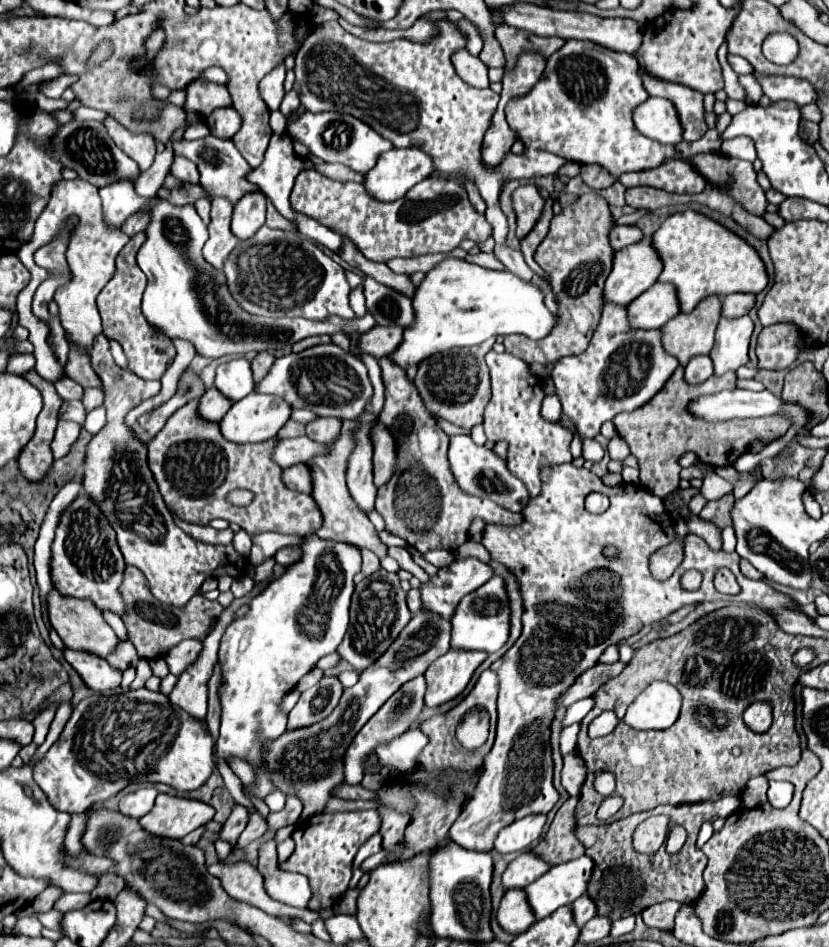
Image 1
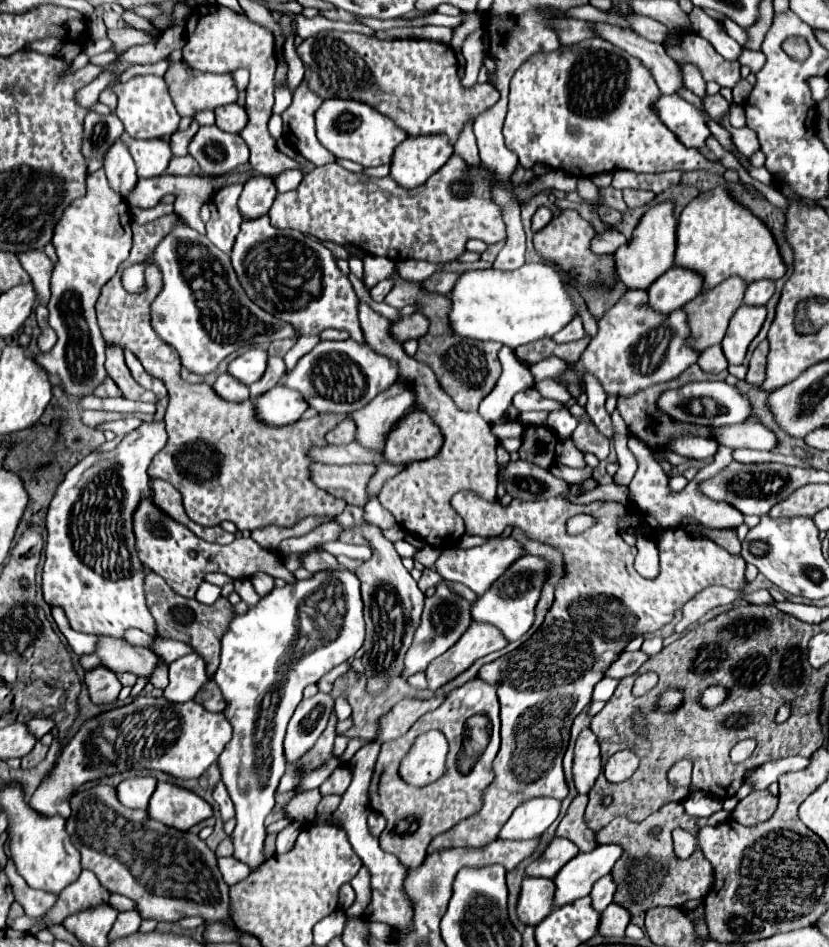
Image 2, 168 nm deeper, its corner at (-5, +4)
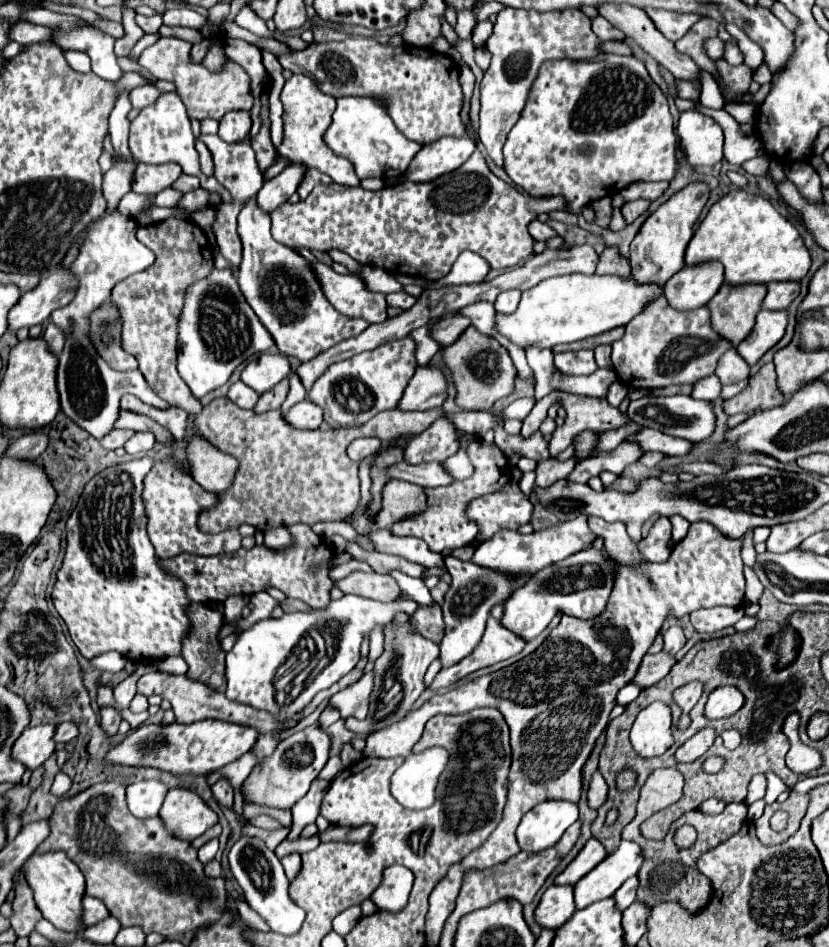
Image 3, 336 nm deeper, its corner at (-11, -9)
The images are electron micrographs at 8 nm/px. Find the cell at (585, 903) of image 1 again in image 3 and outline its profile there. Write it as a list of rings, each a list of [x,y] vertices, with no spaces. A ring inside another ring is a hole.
[[[632,876],[632,878],[628,878],[628,880],[614,892],[612,898],[616,900],[616,908],[618,908],[618,910],[628,908],[628,906],[636,900],[636,888],[638,888],[638,878]]]

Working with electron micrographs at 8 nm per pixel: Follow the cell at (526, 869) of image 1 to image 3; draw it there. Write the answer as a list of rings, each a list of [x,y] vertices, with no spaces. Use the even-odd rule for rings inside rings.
[[[590,838],[584,848],[578,852],[578,856],[566,866],[566,870],[562,874],[556,876],[554,884],[560,886],[560,884],[576,884],[582,876],[586,876],[596,864],[600,864],[602,860],[606,858],[606,850],[604,846],[596,840],[596,838]]]

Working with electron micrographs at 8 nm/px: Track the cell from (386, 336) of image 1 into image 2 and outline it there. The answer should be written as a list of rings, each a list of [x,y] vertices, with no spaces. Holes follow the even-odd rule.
[[[414,313],[410,317],[402,317],[400,321],[392,323],[392,335],[398,341],[420,339],[422,335],[426,335],[426,331],[428,331],[428,321],[426,321],[426,315],[422,313]]]

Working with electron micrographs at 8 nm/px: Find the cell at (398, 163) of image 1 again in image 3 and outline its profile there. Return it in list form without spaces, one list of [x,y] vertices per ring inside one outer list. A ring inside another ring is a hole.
[[[468,136],[440,138],[428,146],[422,146],[422,150],[412,158],[408,170],[404,172],[404,178],[410,182],[432,182],[442,174],[460,168],[474,150],[476,144],[468,140]]]

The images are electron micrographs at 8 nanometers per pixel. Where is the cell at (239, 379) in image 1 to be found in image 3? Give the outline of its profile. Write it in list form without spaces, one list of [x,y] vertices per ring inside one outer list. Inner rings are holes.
[[[260,354],[242,370],[242,382],[258,394],[268,392],[286,376],[290,376],[290,362],[284,354]]]

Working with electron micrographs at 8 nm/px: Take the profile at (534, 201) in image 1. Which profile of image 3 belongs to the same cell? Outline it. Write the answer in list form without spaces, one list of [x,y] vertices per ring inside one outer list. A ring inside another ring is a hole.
[[[534,220],[534,222],[530,224],[530,234],[532,234],[534,240],[548,240],[548,238],[552,238],[552,236],[556,234],[556,230],[550,228],[548,224],[540,222],[540,220]]]

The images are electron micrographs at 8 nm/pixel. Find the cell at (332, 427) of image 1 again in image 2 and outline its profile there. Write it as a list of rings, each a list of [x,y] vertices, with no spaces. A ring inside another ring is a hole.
[[[344,419],[342,423],[338,423],[334,427],[334,431],[330,431],[326,435],[326,439],[332,445],[346,445],[346,443],[354,441],[354,435],[356,435],[356,423],[352,419]]]

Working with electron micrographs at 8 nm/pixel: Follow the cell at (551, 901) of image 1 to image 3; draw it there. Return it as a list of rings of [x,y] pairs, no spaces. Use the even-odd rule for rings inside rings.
[[[622,840],[614,854],[608,854],[594,870],[590,870],[580,882],[574,884],[574,902],[576,910],[582,910],[598,900],[606,900],[624,884],[628,878],[636,876],[644,862],[642,850]]]

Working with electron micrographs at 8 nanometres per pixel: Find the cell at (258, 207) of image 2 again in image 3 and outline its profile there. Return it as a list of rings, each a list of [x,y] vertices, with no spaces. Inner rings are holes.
[[[290,164],[284,172],[280,172],[276,178],[266,180],[260,192],[256,194],[256,202],[262,212],[270,214],[274,212],[280,204],[284,204],[298,188],[302,176],[304,176],[304,166],[302,164]]]

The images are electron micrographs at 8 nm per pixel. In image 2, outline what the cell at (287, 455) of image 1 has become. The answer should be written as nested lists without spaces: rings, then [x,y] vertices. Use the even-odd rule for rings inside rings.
[[[350,443],[350,445],[330,445],[330,447],[314,447],[310,451],[310,457],[316,459],[318,463],[328,463],[328,465],[350,465],[350,463],[372,463],[380,465],[384,463],[384,453],[378,451],[366,451],[360,443]]]

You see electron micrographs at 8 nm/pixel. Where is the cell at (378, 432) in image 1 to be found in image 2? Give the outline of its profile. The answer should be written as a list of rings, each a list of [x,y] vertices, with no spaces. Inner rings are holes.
[[[408,411],[390,433],[384,449],[388,463],[410,463],[434,457],[442,447],[442,429],[426,411]]]

